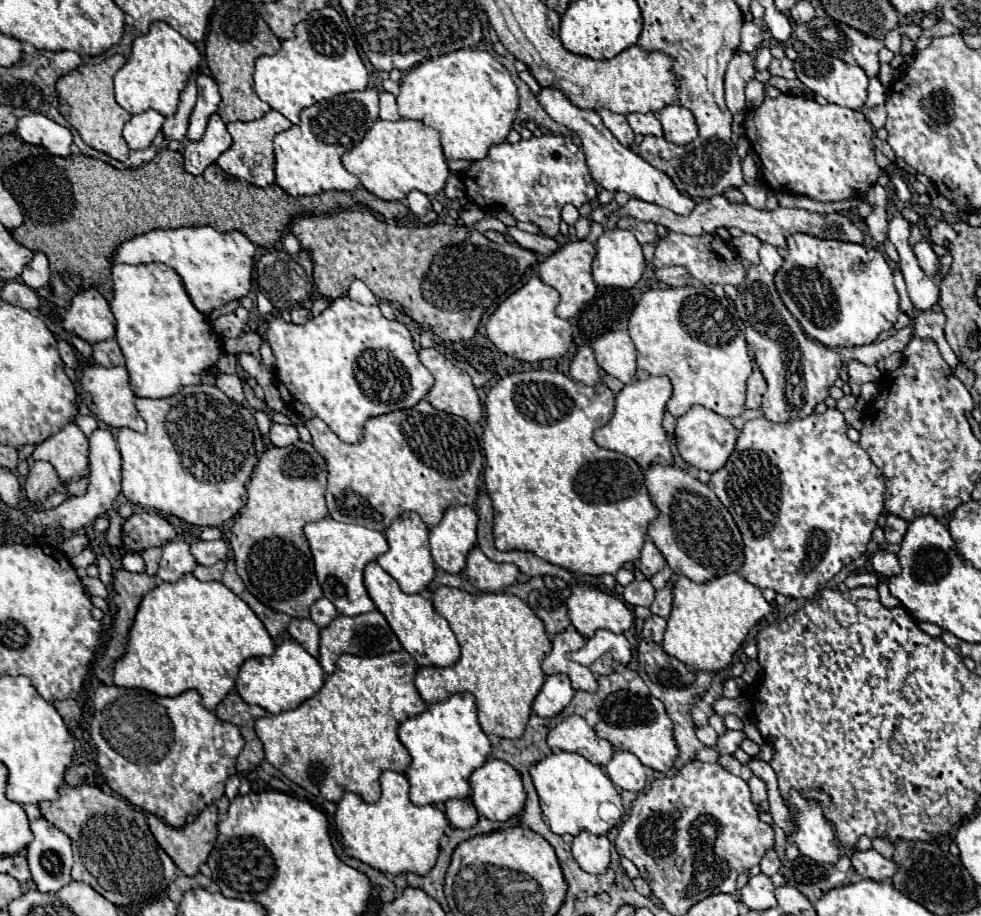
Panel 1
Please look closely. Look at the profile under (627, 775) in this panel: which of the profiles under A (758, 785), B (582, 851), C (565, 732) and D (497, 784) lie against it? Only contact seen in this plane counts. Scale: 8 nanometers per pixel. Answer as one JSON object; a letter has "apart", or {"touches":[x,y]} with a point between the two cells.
{"A":"apart","B":"apart","C":{"touches":[610,759]},"D":"apart"}

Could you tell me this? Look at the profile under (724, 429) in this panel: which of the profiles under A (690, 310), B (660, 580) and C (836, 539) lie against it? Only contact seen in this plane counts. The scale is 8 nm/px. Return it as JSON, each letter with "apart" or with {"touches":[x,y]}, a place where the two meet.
{"A":{"touches":[704,407]},"B":"apart","C":{"touches":[729,455]}}

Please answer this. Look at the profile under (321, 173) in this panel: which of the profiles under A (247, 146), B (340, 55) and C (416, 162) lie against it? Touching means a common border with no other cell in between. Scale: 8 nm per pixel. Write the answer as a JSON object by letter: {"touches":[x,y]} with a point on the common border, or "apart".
{"A":{"touches":[273,151]},"B":{"touches":[326,100]},"C":{"touches":[351,149]}}

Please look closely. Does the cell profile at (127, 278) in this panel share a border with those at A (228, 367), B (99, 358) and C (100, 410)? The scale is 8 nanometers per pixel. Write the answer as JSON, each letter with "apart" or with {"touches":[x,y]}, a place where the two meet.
{"A":{"touches":[217,361]},"B":{"touches":[121,350]},"C":{"touches":[129,382]}}

